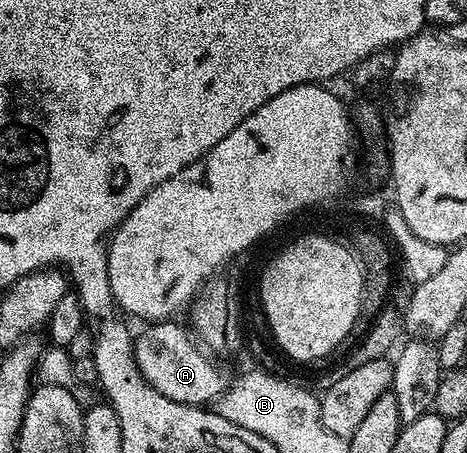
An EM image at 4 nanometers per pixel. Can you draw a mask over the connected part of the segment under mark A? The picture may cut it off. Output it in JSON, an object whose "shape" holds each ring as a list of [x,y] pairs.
{"shape":[[[153,322],[142,336],[136,337],[133,353],[137,359],[137,369],[142,378],[163,398],[171,398],[171,402],[212,405],[218,396],[227,391],[225,376],[216,364],[214,357],[194,337],[188,327],[180,328],[177,322]]]}

